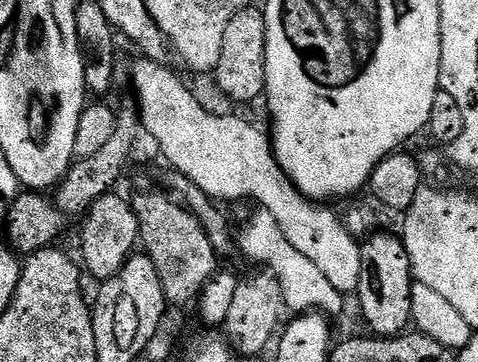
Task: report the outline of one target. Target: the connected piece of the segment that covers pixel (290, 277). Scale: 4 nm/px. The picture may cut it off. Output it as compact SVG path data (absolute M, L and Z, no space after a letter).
M260 209L254 210L254 215L245 223L245 228L239 235L239 247L241 251L253 263L261 263L262 268L272 271L274 277L281 286L281 296L286 308L293 313L324 313L326 316L341 315L345 311L346 296L327 277L323 277L322 271L315 264L303 257L287 237L283 237L283 229L279 229L279 221L271 217L271 213Z

